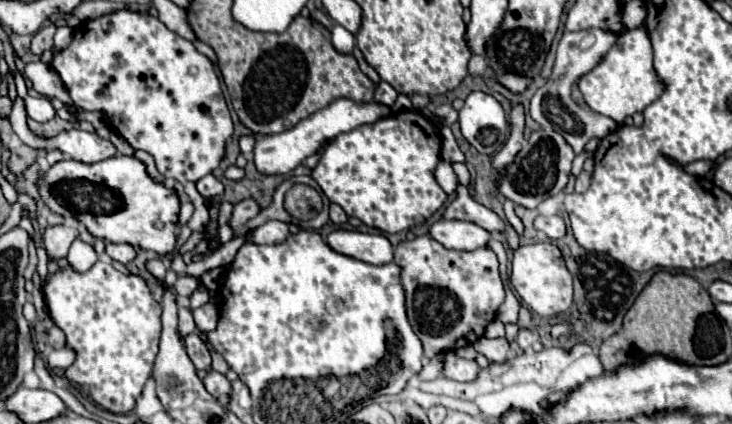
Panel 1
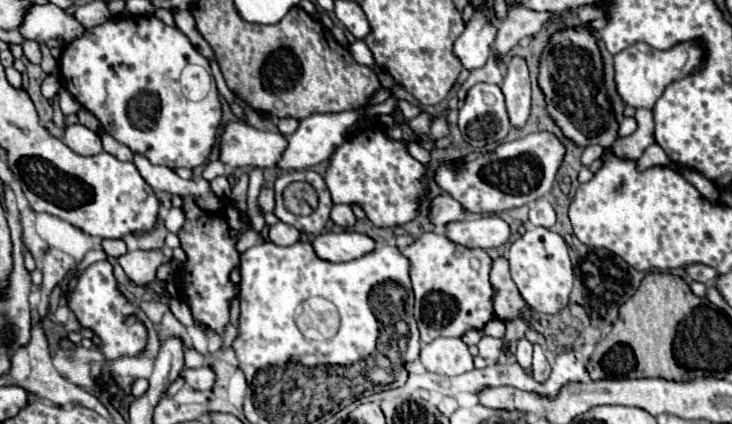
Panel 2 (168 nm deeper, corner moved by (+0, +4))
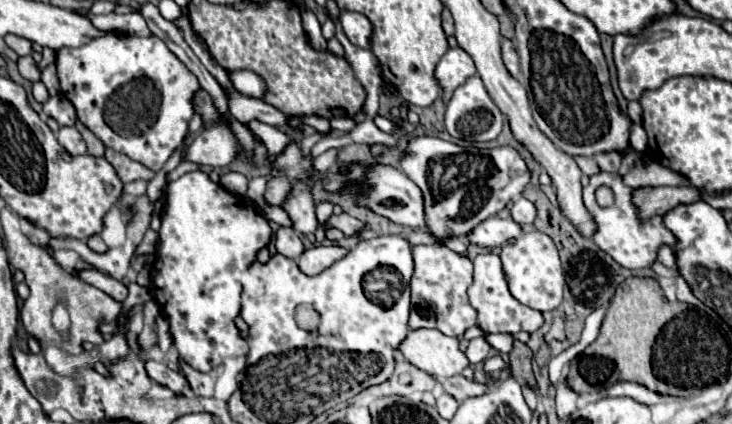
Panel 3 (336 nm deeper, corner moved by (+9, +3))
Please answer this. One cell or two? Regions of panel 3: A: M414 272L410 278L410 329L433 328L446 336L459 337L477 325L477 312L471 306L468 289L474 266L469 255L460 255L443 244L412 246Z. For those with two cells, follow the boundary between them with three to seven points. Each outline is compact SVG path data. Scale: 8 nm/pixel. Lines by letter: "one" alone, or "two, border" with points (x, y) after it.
A: one

